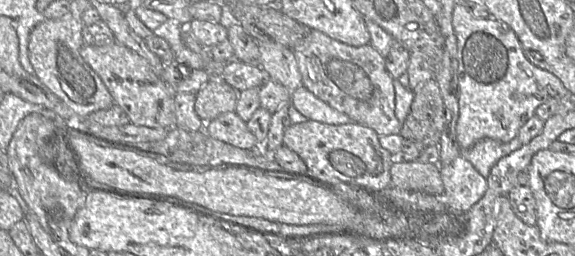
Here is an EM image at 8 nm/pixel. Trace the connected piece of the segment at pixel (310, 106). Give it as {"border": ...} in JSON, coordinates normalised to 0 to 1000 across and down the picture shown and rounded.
{"border":[[[529,336],[508,359],[506,402],[527,453],[539,469],[576,488],[614,477],[605,449],[577,422]]]}

